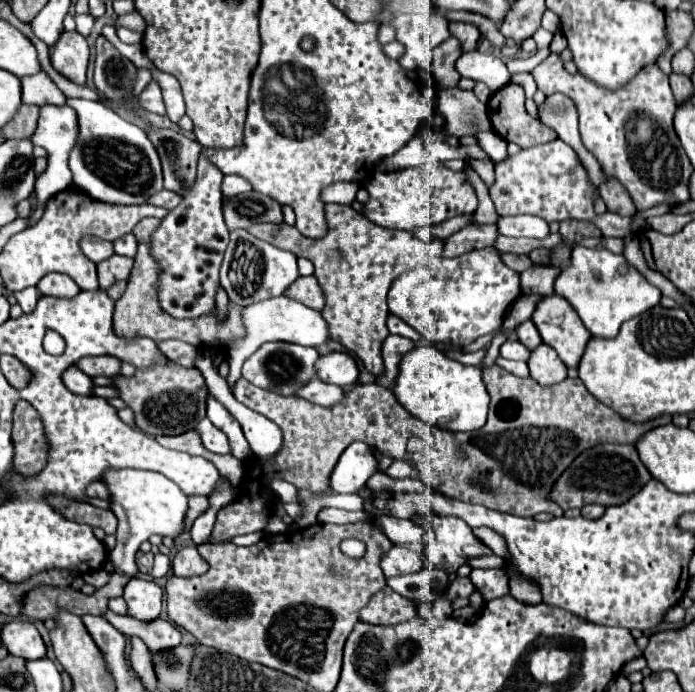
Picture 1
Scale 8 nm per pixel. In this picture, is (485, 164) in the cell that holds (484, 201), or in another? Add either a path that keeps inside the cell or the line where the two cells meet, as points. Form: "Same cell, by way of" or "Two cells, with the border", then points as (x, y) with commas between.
Two cells, with the border (469, 163), (470, 168), (473, 168), (473, 171), (488, 186)

